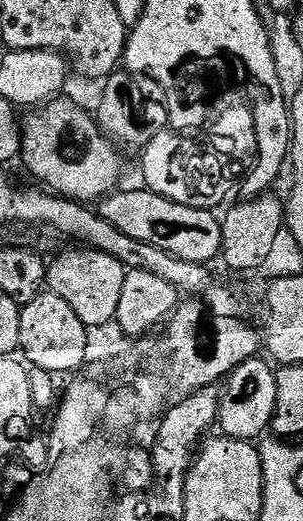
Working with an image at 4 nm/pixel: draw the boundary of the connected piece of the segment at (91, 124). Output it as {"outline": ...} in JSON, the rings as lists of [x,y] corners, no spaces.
{"outline":[[[59,97],[43,106],[41,109],[34,109],[29,112],[30,115],[25,116],[24,119],[24,142],[22,145],[22,150],[20,152],[21,162],[26,162],[26,167],[39,179],[39,184],[45,185],[51,192],[57,193],[59,195],[64,195],[68,199],[77,199],[79,201],[98,201],[103,197],[109,195],[119,186],[118,178],[122,175],[122,159],[118,154],[120,154],[119,148],[115,146],[111,140],[107,139],[106,132],[102,130],[98,125],[97,118],[93,114],[90,115],[86,111],[81,111],[74,103],[65,103],[65,98]]]}

